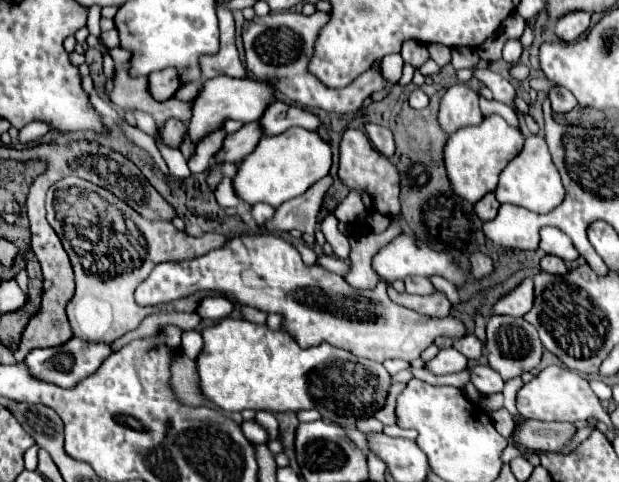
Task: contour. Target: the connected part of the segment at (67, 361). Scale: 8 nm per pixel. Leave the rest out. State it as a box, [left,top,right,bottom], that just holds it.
[26,338,112,388]

